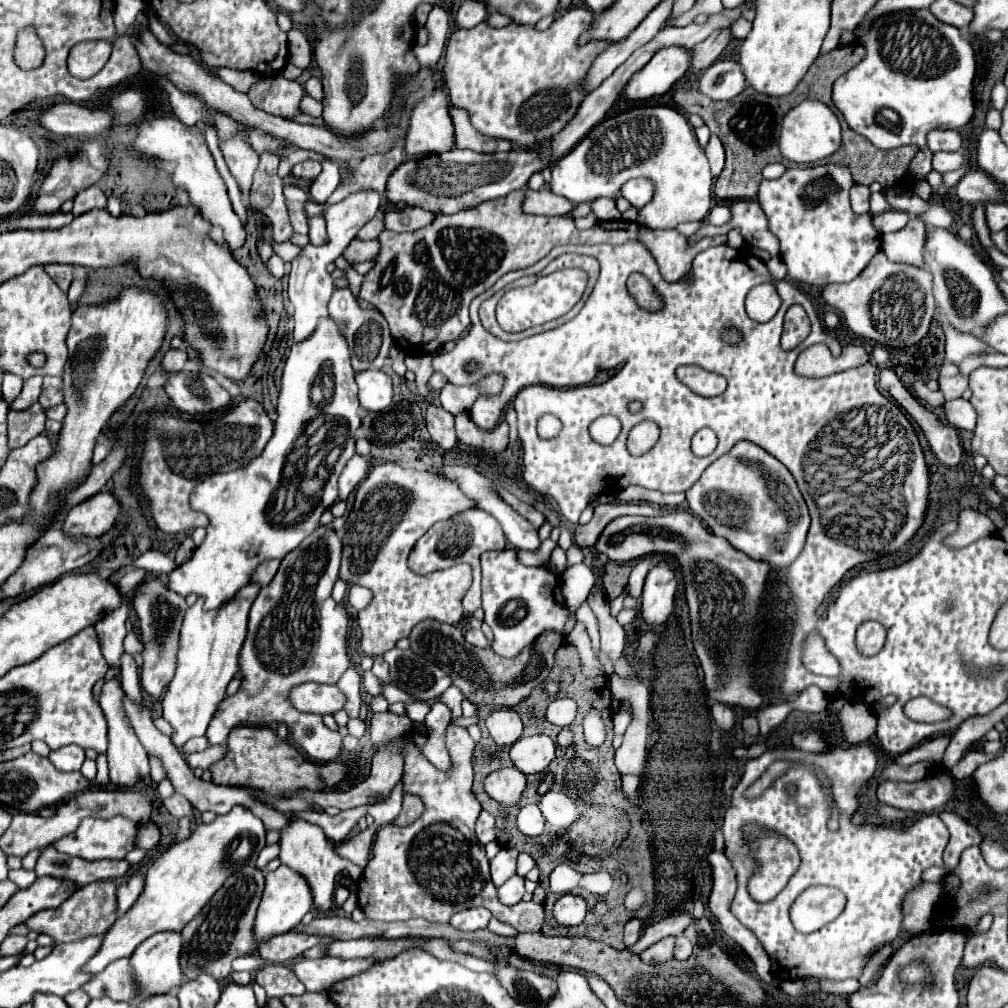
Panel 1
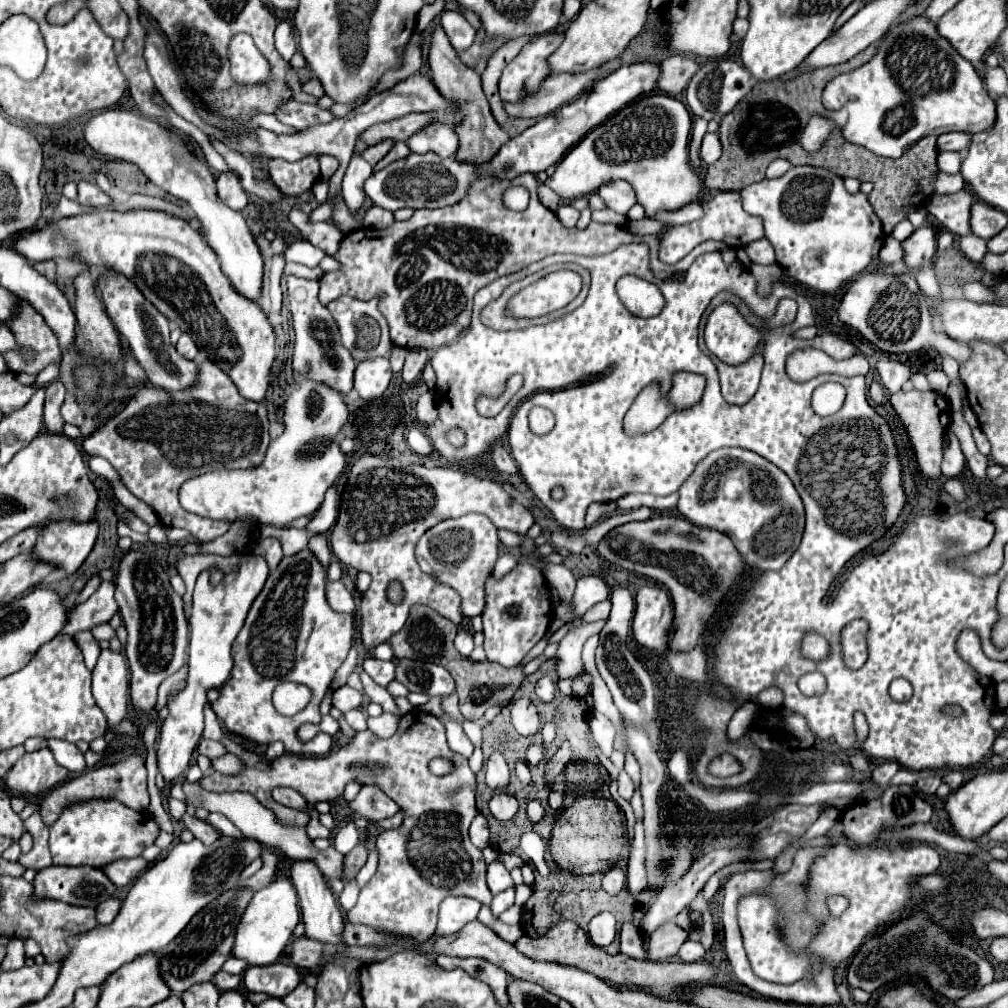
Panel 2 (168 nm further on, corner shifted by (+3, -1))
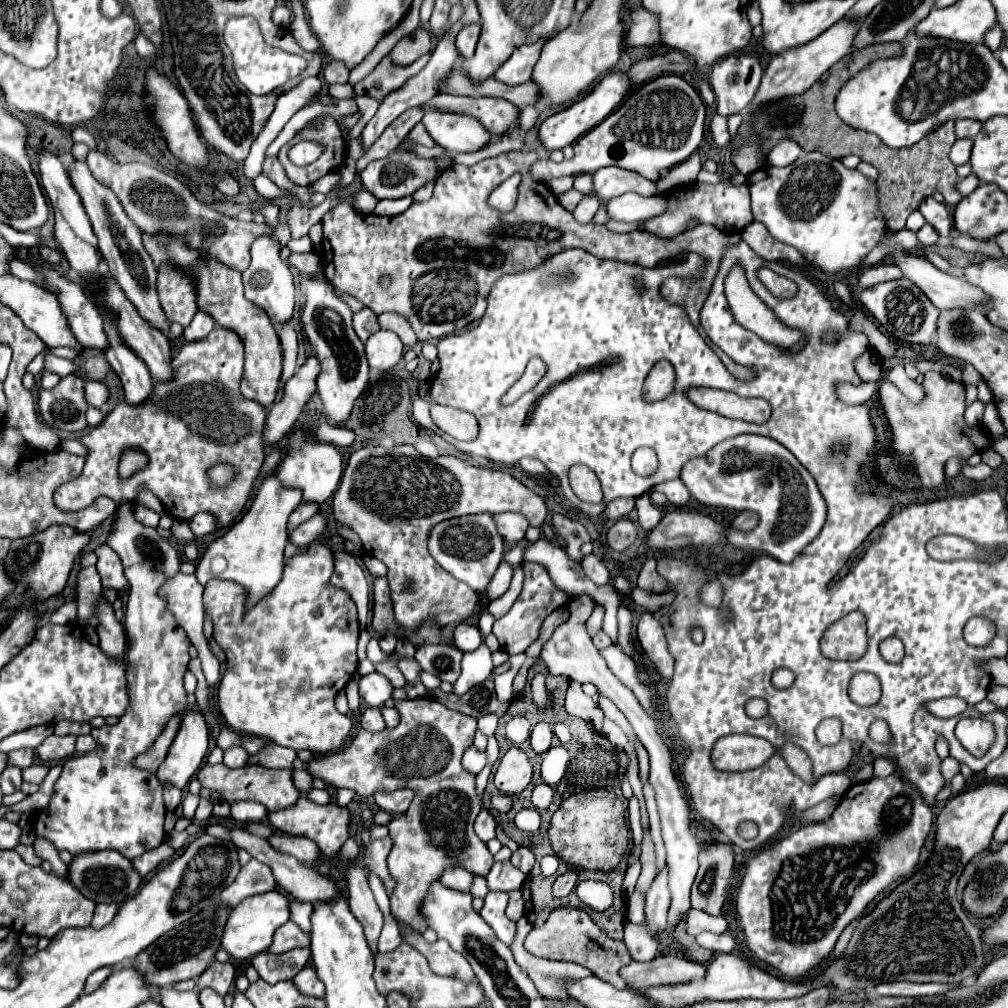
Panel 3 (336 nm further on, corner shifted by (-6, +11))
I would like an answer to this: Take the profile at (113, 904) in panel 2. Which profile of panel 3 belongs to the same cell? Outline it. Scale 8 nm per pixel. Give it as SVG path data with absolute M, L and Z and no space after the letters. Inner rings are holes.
M98 904L98 906L96 906L96 912L94 912L94 918L92 918L92 922L90 922L90 926L96 928L96 930L102 928L102 926L106 926L106 924L114 918L116 910L118 910L116 904Z

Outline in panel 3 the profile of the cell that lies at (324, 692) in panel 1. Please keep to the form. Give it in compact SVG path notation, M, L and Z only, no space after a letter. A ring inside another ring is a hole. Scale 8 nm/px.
M378 672L362 676L360 680L360 696L372 708L382 708L392 698L392 690L392 682Z

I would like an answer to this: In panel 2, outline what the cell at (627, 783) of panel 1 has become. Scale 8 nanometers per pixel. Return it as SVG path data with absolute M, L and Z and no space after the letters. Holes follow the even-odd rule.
M643 820L635 822L633 848L627 866L627 888L631 892L641 892L647 888L647 862L645 862L645 828Z

